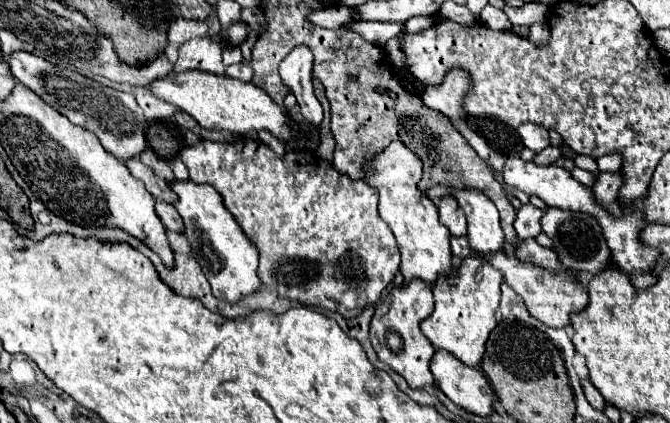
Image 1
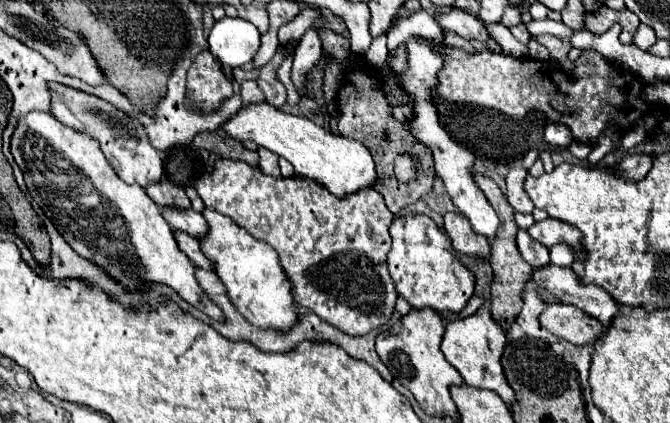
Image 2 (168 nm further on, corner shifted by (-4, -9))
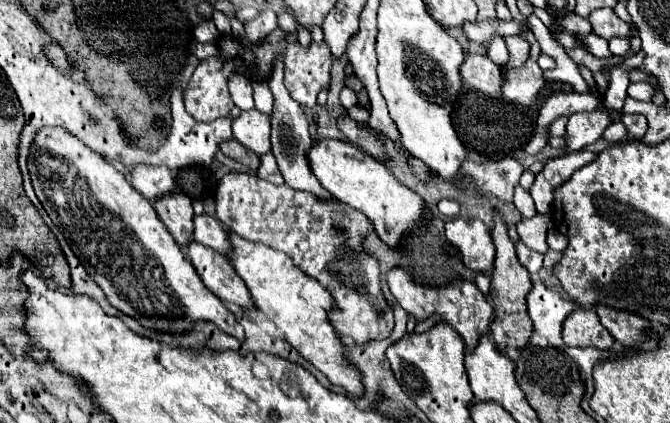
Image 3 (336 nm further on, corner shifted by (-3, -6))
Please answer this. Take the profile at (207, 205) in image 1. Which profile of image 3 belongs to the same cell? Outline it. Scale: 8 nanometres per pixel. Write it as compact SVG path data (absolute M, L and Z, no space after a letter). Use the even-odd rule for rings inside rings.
M232 231L228 233L228 239L232 241L232 253L228 253L228 259L236 273L244 279L256 309L260 309L278 327L284 339L334 385L340 385L354 395L362 395L364 389L360 389L360 373L344 361L340 339L328 321L328 311L332 309L330 293L318 281L306 277L282 251L246 241Z

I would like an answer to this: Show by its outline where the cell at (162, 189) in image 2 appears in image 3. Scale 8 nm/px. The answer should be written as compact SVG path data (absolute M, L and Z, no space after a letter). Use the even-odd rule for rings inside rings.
M182 191L168 193L154 201L154 209L178 245L192 241L192 201Z

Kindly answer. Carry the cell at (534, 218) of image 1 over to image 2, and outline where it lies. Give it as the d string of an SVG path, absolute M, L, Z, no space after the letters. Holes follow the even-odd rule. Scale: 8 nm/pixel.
M519 230L519 234L517 234L517 246L519 246L519 252L521 252L523 260L529 262L535 270L549 264L549 250L547 250L545 246L537 244L537 242L527 234L527 230Z

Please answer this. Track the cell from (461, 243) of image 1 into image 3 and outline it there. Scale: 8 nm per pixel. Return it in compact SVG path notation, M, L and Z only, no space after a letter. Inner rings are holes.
M574 309L562 325L564 343L570 347L598 347L610 349L614 339L600 323L594 309Z

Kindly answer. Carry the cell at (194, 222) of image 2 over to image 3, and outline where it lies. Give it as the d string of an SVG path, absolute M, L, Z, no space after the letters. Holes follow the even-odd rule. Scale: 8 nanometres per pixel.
M202 213L202 215L194 215L194 241L198 241L200 245L206 245L210 249L216 249L218 253L228 253L230 245L228 245L228 233L226 229L220 225L220 221L216 221L214 217Z

